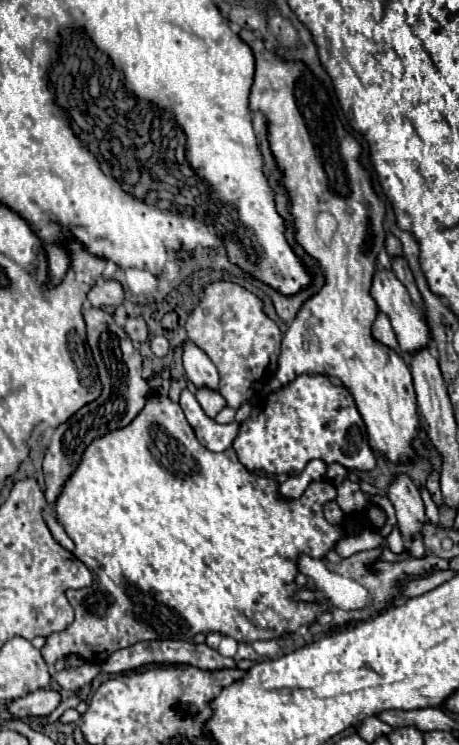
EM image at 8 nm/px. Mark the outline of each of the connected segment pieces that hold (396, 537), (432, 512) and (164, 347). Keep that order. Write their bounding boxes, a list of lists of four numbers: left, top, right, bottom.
[[386,528,404,554],[420,487,441,526],[150,335,170,358]]

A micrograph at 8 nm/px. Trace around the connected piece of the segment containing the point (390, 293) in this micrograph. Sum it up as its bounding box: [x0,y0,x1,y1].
[370,268,430,354]

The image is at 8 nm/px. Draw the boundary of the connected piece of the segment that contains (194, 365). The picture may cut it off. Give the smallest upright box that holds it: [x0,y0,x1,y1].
[182,342,218,390]

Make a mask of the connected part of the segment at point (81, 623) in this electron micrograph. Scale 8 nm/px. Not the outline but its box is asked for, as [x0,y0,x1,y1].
[40,392,368,668]

